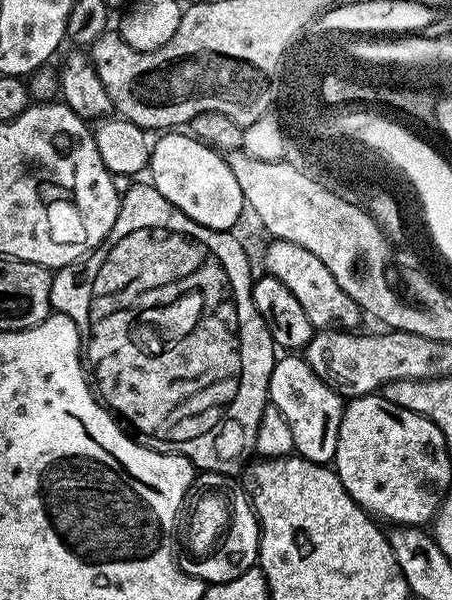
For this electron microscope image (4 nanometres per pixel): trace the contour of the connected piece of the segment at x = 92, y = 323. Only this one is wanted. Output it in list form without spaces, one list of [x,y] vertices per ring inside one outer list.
[[[132,182],[130,189],[122,192],[117,221],[113,221],[113,229],[103,238],[100,247],[92,251],[82,262],[58,268],[52,274],[51,309],[52,312],[69,317],[77,325],[81,363],[93,384],[96,396],[120,424],[130,428],[134,438],[138,439],[144,447],[163,451],[166,455],[185,457],[200,472],[235,477],[235,474],[242,469],[243,462],[255,451],[257,429],[261,425],[263,411],[269,405],[271,374],[277,358],[273,337],[265,321],[257,313],[251,296],[253,290],[251,263],[231,231],[214,231],[193,221],[185,213],[178,211],[165,197],[161,197],[159,190],[150,182],[138,182]]]

